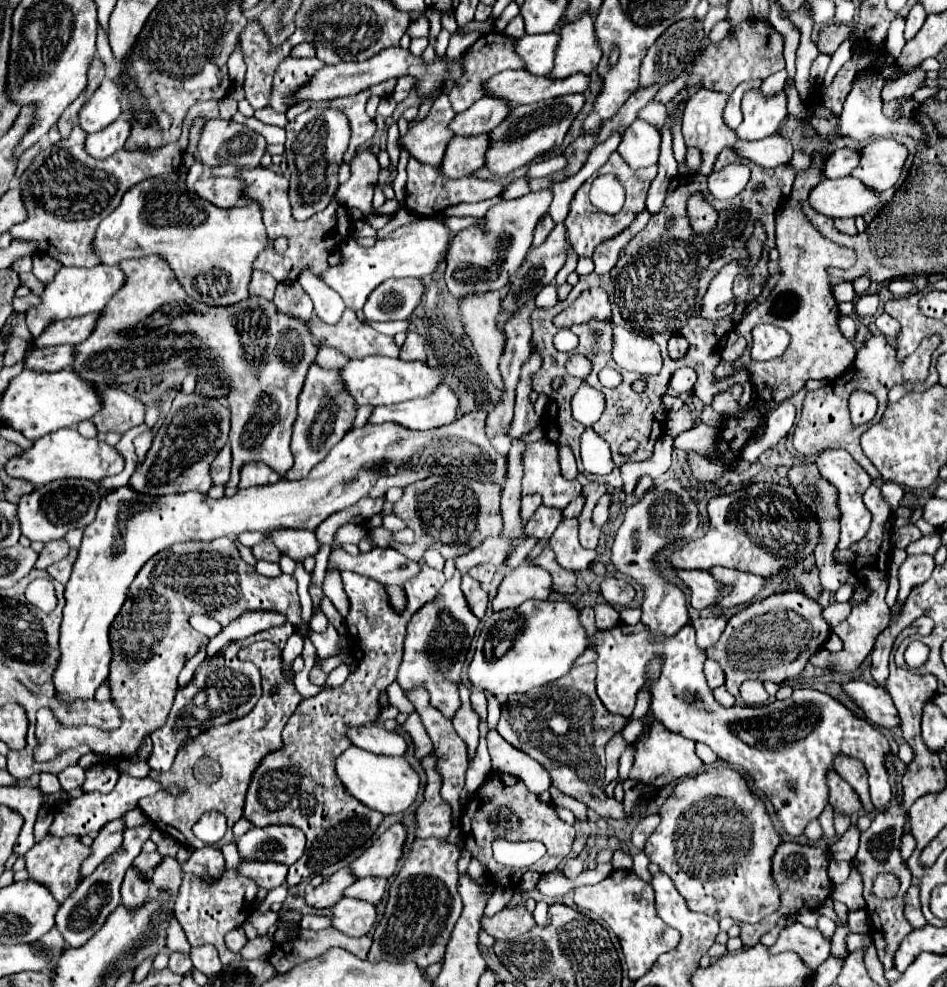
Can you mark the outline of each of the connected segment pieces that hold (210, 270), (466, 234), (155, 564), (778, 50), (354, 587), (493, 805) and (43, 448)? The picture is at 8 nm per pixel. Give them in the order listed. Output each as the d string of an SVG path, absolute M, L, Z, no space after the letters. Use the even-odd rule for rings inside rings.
M177 174L147 178L131 186L119 208L97 228L95 248L101 264L119 264L125 258L159 254L169 260L181 286L209 306L235 304L249 296L253 262L267 248L261 206L255 202L237 208L219 208L189 190Z
M549 188L541 192L531 192L517 200L503 200L487 210L485 232L481 232L479 228L467 228L455 234L453 244L449 246L445 270L445 282L449 292L461 300L469 294L501 290L523 264L527 250L531 248L533 230L539 224L539 220L547 216L551 200L553 192Z
M221 538L213 542L175 544L173 548L167 548L165 552L159 552L157 556L153 556L153 560L149 560L149 564L145 564L135 576L133 588L129 590L129 600L123 604L109 632L113 640L113 664L111 664L111 674L109 674L111 698L123 712L123 726L113 732L103 732L89 725L65 727L55 718L51 708L41 708L37 712L37 748L33 752L35 761L50 761L63 750L71 750L81 744L87 744L91 752L95 754L109 756L115 760L133 758L135 752L141 748L145 736L163 728L163 724L167 722L167 716L169 716L169 710L175 698L177 676L185 660L197 654L197 650L209 642L207 636L201 636L189 626L189 616L207 614L221 624L229 624L233 618L237 618L245 610L277 610L277 612L287 614L293 626L299 626L301 604L299 604L299 594L297 594L297 581L292 575L285 573L275 578L257 574L254 567L241 560L235 540L231 538Z
M745 20L739 26L731 28L735 32L735 40L725 38L721 44L707 44L703 56L693 66L693 74L689 76L687 84L701 82L703 88L721 90L725 94L731 94L741 82L755 80L755 78L767 78L779 70L785 68L783 60L783 38L775 28L765 28L759 20Z
M421 566L421 572L405 584L409 604L403 614L395 614L389 596L381 584L359 576L355 572L343 572L343 586L351 602L349 616L345 618L349 632L349 650L357 660L357 670L336 689L323 690L321 694L304 699L285 726L285 748L269 754L257 768L249 792L245 798L245 818L255 826L289 824L305 832L309 844L299 862L289 866L287 886L297 886L319 874L325 866L331 866L353 850L365 846L383 822L383 814L367 808L353 796L339 780L335 772L335 760L349 746L349 728L363 724L375 724L381 714L379 696L397 680L397 668L403 656L403 640L407 624L413 614L427 602L431 602L439 588L445 584L445 576L439 570ZM339 844L339 846L335 846Z
M499 772L489 774L489 778L479 786L479 790L473 794L473 798L467 802L463 818L461 818L461 832L465 838L465 850L471 852L473 858L481 862L487 878L495 882L497 886L515 886L519 882L519 876L513 876L515 870L501 866L493 858L491 844L495 838L505 838L509 842L525 842L525 840L539 840L547 846L545 858L533 864L533 870L539 874L549 874L553 870L559 870L567 854L571 852L571 842L575 838L575 828L565 824L555 808L547 802L541 802L537 794L529 792L525 782L517 776L505 776Z
M63 428L61 432L53 432L35 440L31 450L25 450L21 456L11 458L7 464L7 474L15 478L23 478L33 482L35 486L61 480L61 478L85 478L89 482L101 482L107 476L115 476L125 468L125 458L117 452L117 448L83 438L75 428Z

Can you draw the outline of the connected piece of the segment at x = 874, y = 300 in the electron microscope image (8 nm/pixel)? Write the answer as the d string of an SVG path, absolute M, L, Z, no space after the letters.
M863 294L857 302L855 302L855 312L859 316L873 316L877 312L877 306L879 306L879 296L877 294Z

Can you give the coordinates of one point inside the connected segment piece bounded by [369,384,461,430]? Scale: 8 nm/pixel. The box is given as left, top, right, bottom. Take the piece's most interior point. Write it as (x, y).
(442, 408)

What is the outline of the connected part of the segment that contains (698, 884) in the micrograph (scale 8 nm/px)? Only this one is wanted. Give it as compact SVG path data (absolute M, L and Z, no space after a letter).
M721 766L709 768L695 778L679 782L669 800L659 810L659 816L661 824L649 836L645 854L673 880L673 884L679 888L679 894L689 902L693 912L705 912L717 920L729 916L737 922L743 920L755 924L779 908L779 892L773 884L773 878L769 876L769 868L771 856L781 838L775 832L765 806L755 800L755 794L747 788L739 772Z

